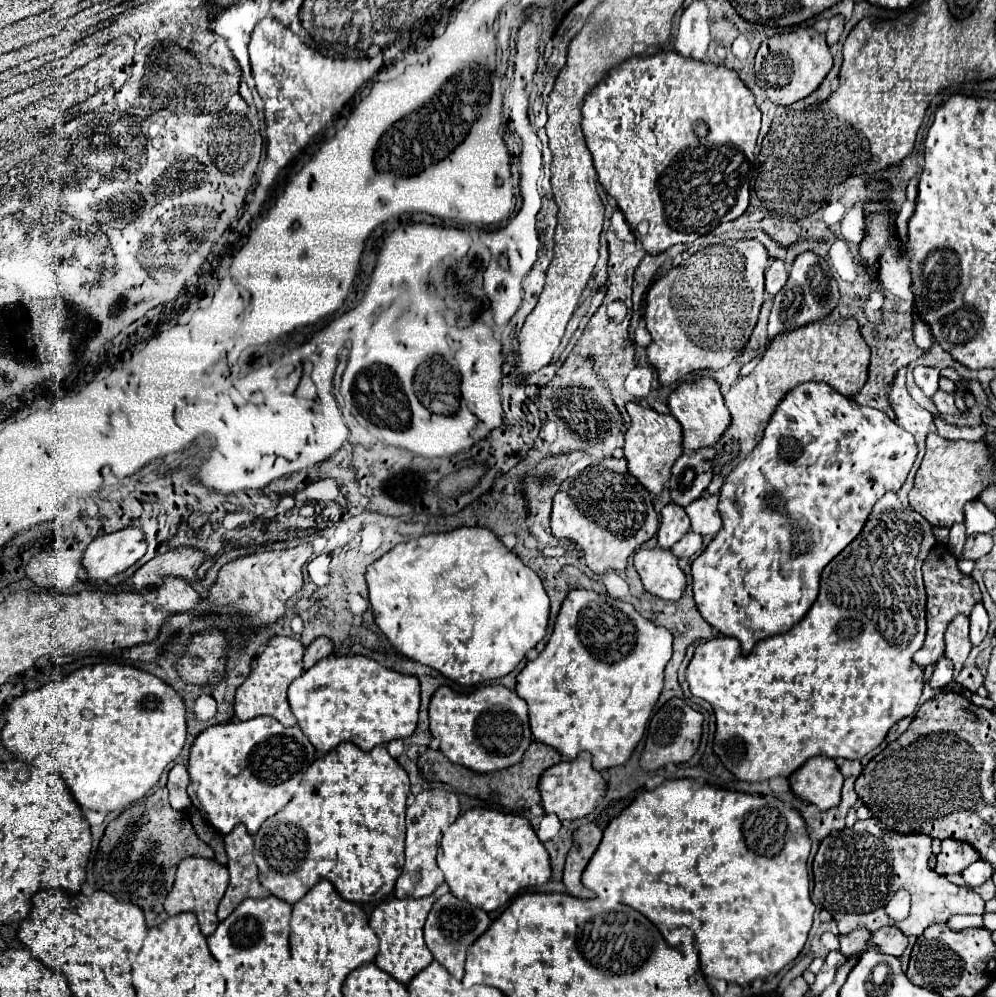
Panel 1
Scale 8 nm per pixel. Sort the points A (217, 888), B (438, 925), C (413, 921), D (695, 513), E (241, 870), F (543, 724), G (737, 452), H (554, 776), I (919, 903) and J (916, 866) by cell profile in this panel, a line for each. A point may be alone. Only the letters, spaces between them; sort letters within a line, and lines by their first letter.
A
B
C
D
E
F
G
H
I J

